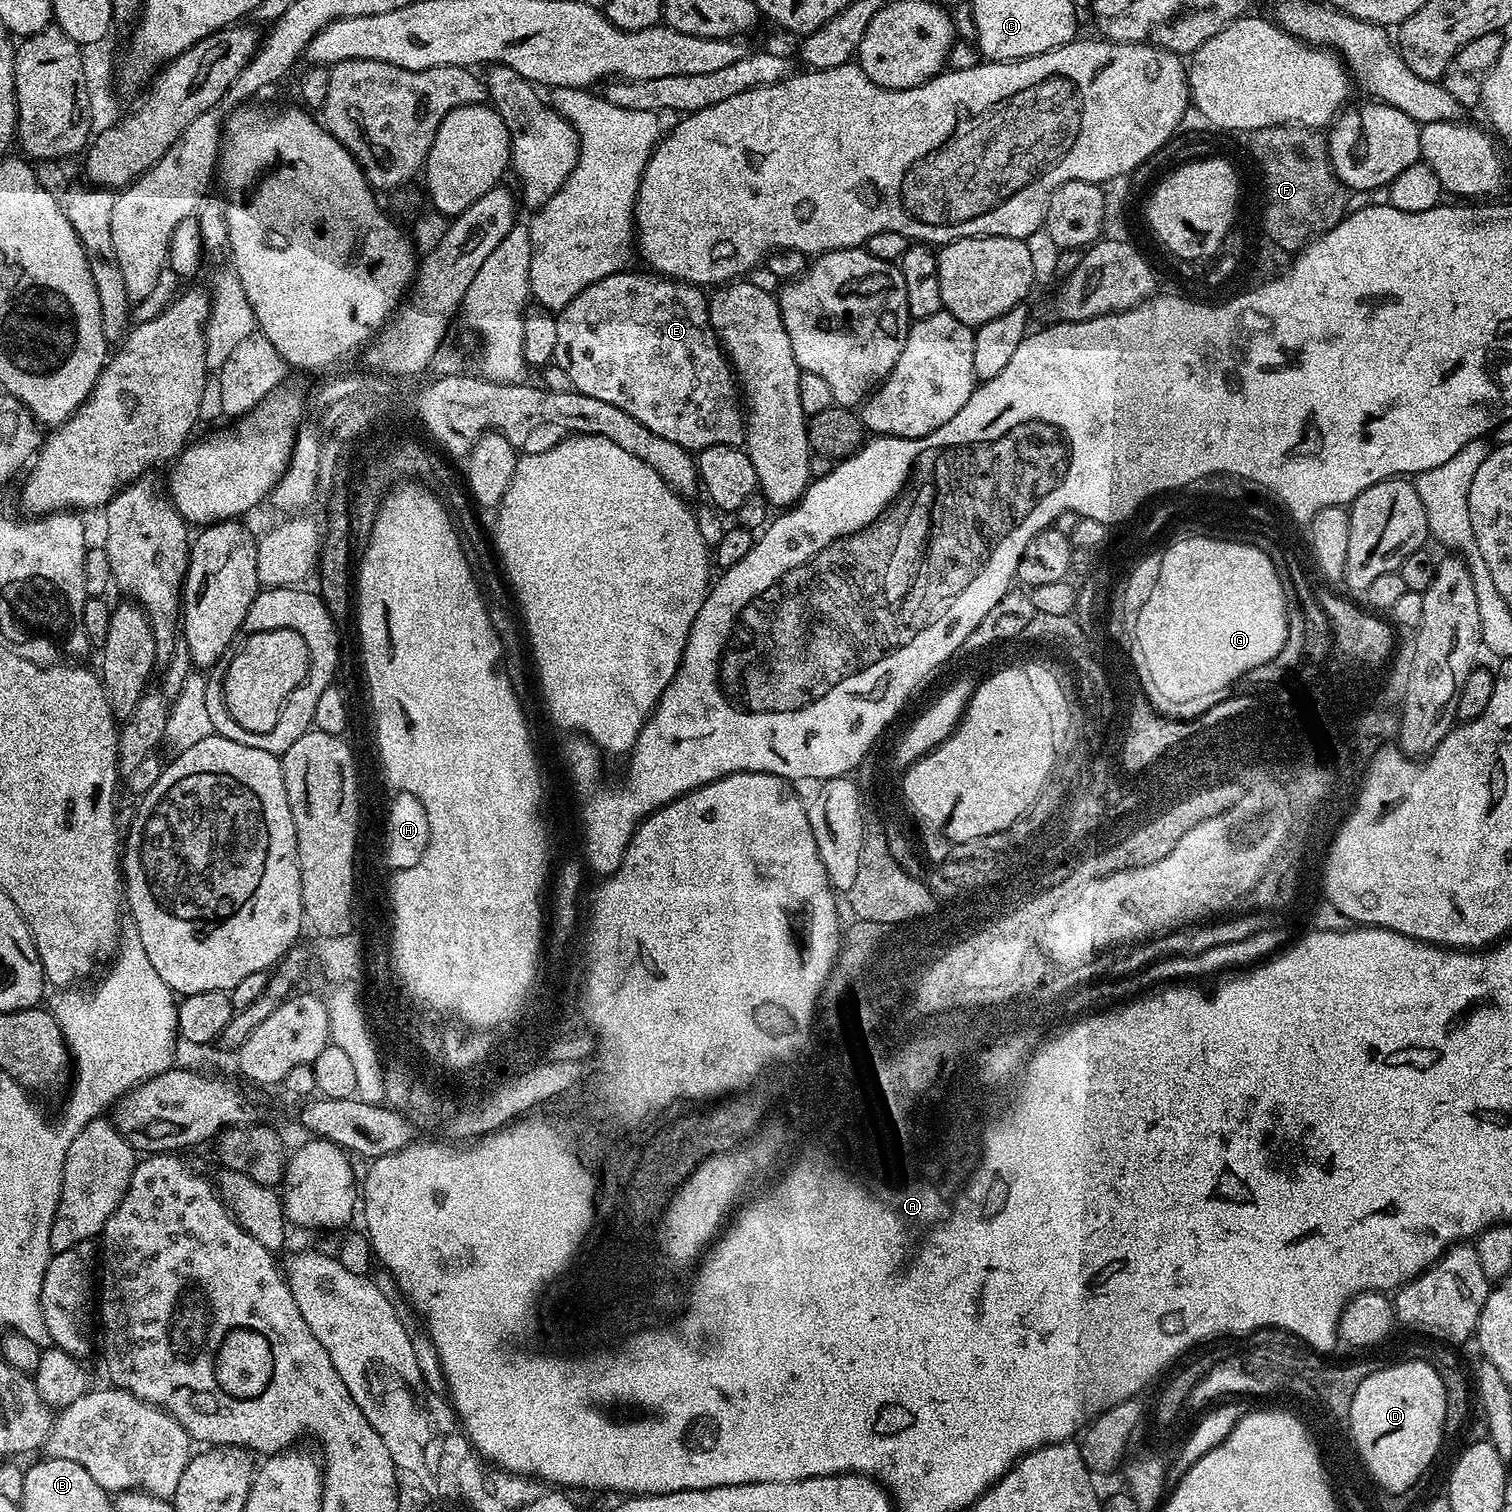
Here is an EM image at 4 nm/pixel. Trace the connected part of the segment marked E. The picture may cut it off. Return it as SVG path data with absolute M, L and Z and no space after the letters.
M632 271L603 276L559 309L555 367L568 372L572 383L569 385L575 391L616 406L646 426L646 430L678 446L699 450L719 444L739 445L746 436L746 416L733 369L708 321L709 297L703 296L697 285L647 271Z

